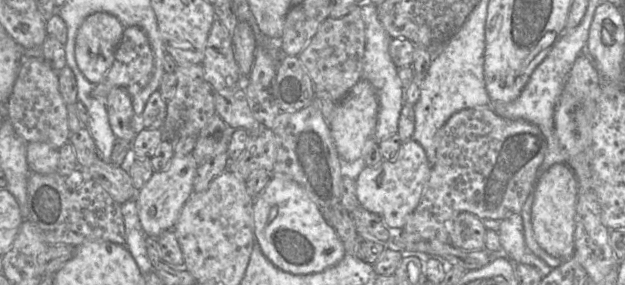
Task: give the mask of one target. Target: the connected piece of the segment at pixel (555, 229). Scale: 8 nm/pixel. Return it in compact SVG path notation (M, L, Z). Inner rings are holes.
M565 163L551 166L537 183L532 205L532 227L538 244L553 257L566 260L573 256L577 200L578 180Z

